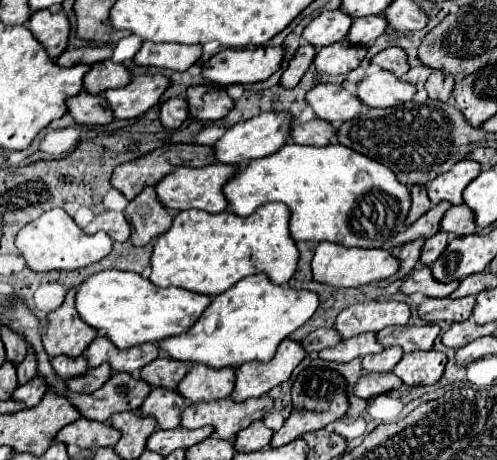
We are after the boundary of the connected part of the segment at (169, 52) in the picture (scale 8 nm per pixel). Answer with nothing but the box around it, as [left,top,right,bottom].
[135,41,203,71]

